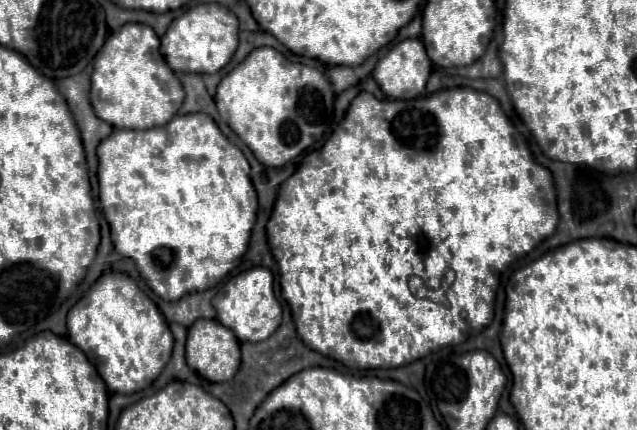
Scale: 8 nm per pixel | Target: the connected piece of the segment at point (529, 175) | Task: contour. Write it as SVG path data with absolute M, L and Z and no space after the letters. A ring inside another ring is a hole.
M441 89L429 95L421 95L409 101L401 99L375 99L371 93L361 91L349 105L343 121L335 127L329 139L317 151L305 155L297 171L281 183L279 199L275 211L267 223L267 239L273 257L279 265L280 284L283 297L287 299L293 315L293 323L301 341L335 361L341 361L347 367L355 369L391 369L407 365L415 359L425 357L431 351L437 351L445 345L459 345L465 341L471 329L483 329L493 319L493 301L495 289L499 283L499 273L519 255L529 253L539 241L555 233L559 213L557 213L556 191L547 169L541 169L521 137L515 135L515 129L501 113L499 103L477 91L469 89ZM447 269L455 271L455 283L447 291L449 305L439 305L429 299L417 299L409 291L409 277L417 275L429 289L437 289L441 277ZM461 311L467 313L467 319L461 317Z

